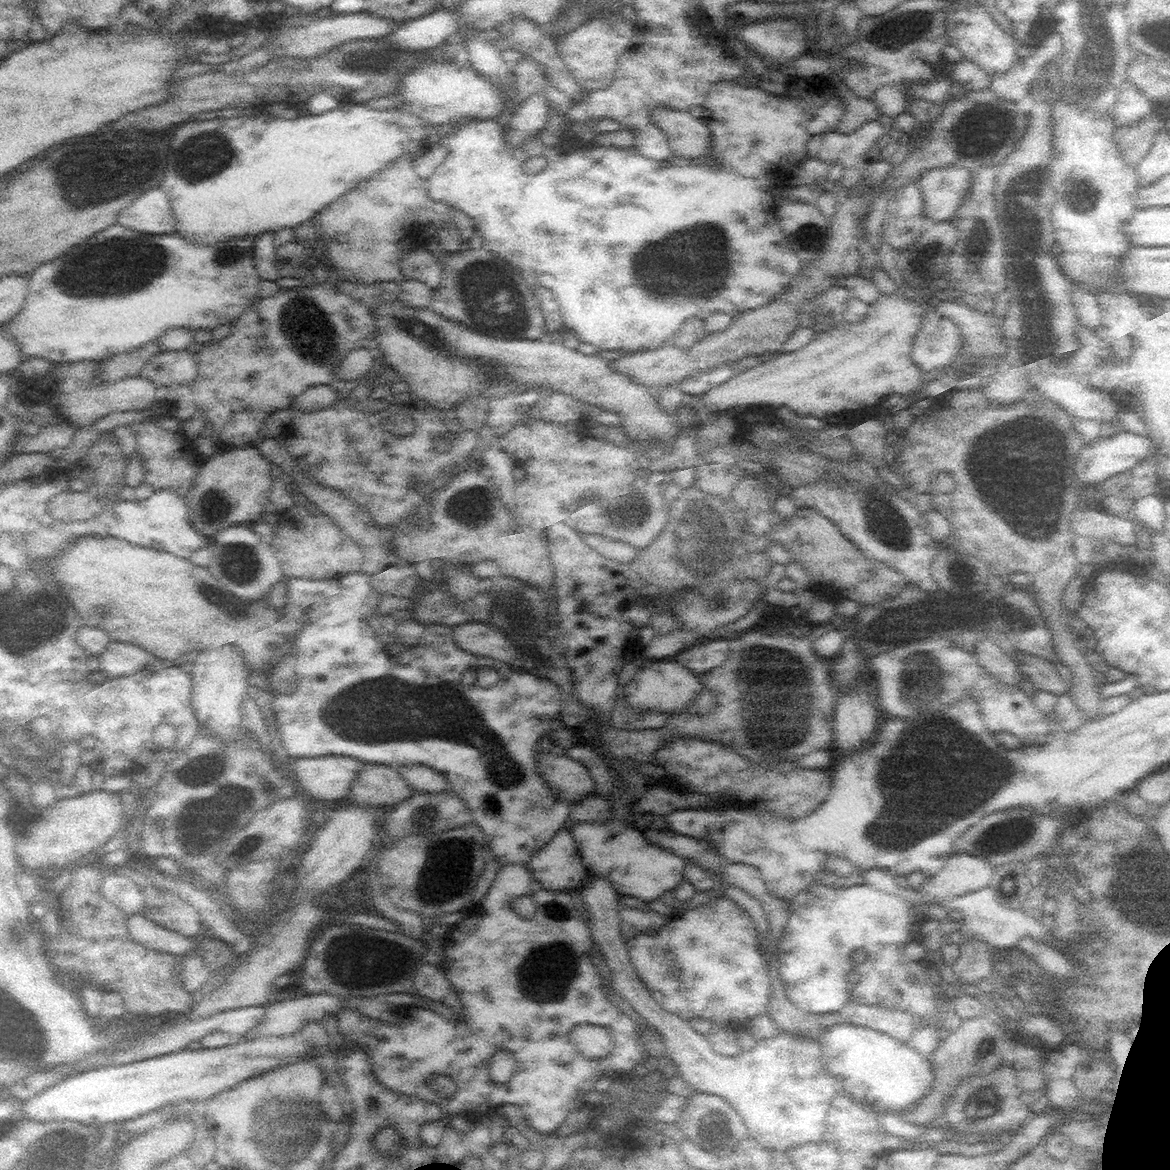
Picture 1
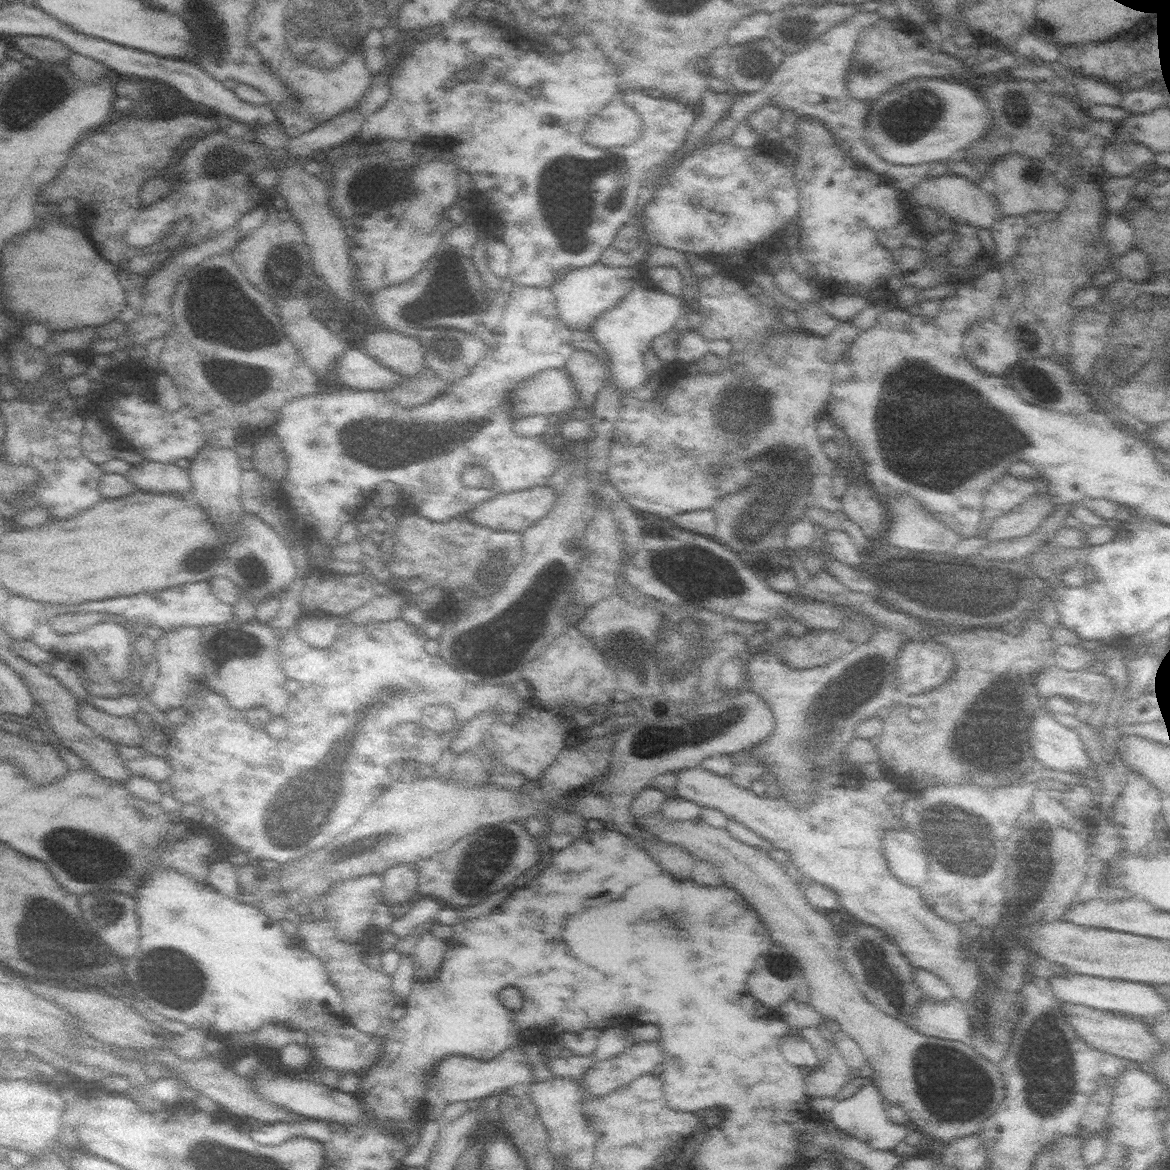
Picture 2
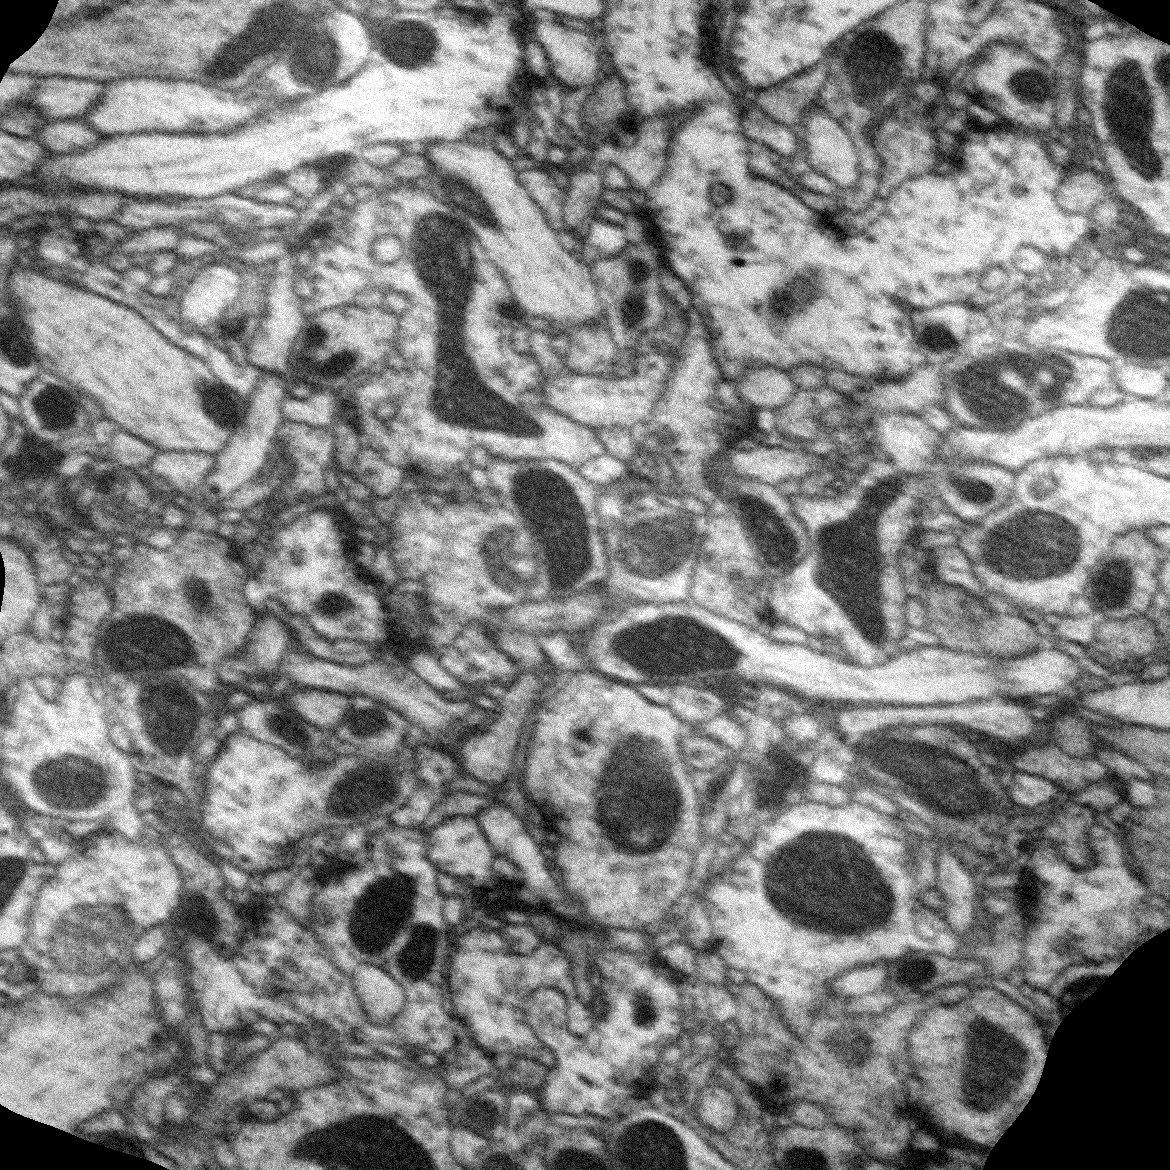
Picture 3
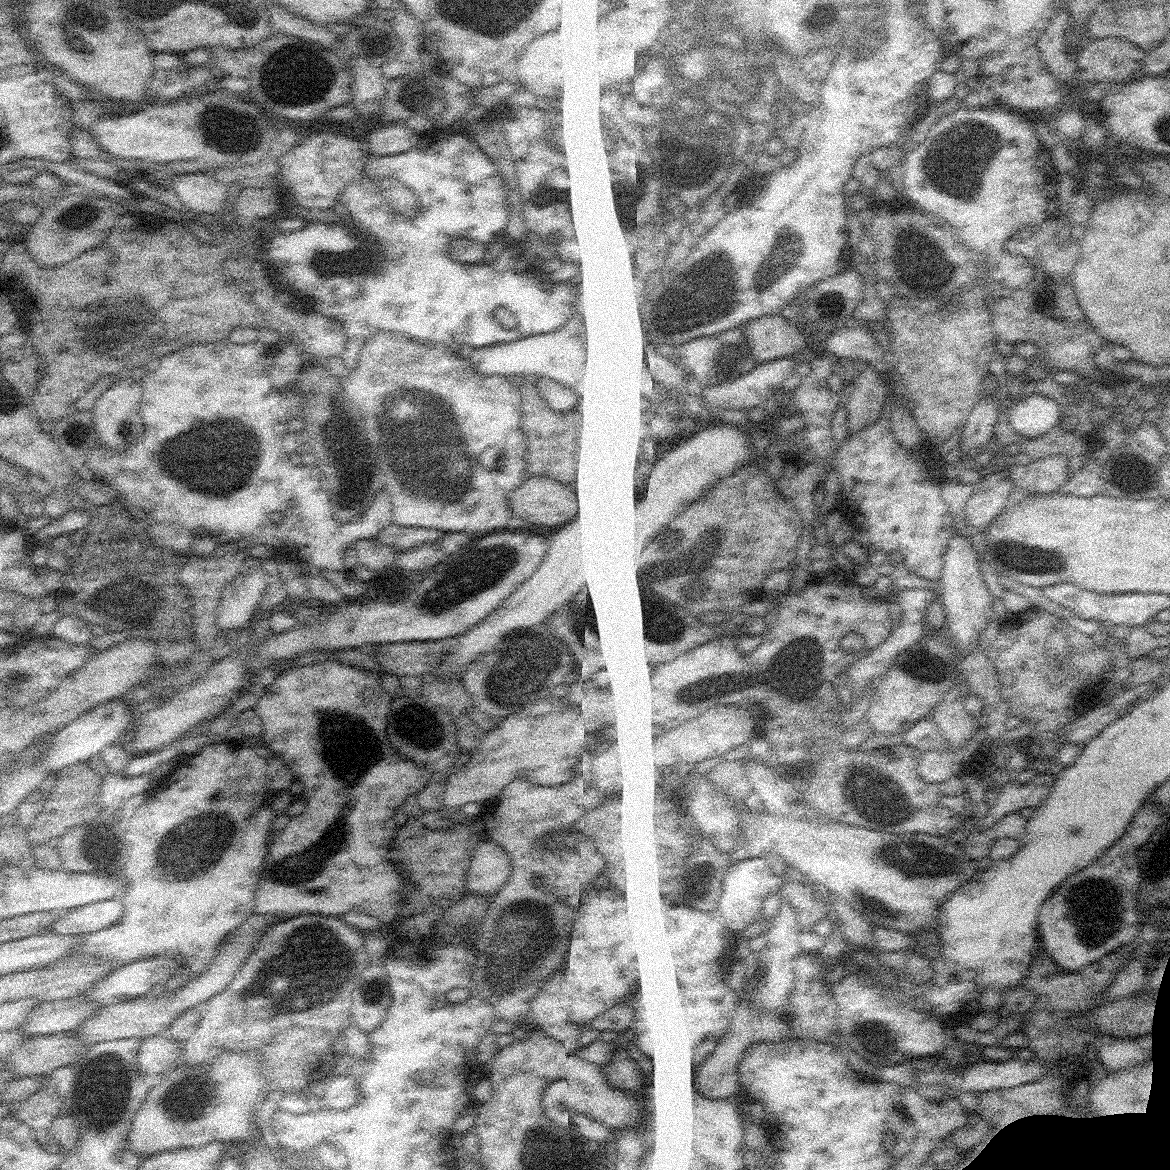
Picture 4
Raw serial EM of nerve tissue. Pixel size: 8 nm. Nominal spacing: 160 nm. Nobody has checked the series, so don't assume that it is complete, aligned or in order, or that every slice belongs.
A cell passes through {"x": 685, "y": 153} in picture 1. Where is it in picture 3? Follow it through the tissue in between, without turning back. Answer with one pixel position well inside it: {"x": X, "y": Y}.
{"x": 830, "y": 152}

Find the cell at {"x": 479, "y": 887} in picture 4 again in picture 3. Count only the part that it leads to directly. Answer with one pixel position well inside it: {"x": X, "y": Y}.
{"x": 769, "y": 385}

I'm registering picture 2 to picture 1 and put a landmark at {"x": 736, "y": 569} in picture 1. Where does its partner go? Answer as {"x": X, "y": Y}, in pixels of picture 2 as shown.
{"x": 721, "y": 610}

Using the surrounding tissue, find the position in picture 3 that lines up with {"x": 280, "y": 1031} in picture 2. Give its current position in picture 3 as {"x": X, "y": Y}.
{"x": 534, "y": 48}

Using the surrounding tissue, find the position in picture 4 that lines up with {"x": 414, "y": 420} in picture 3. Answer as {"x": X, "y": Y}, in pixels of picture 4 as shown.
{"x": 825, "y": 634}

